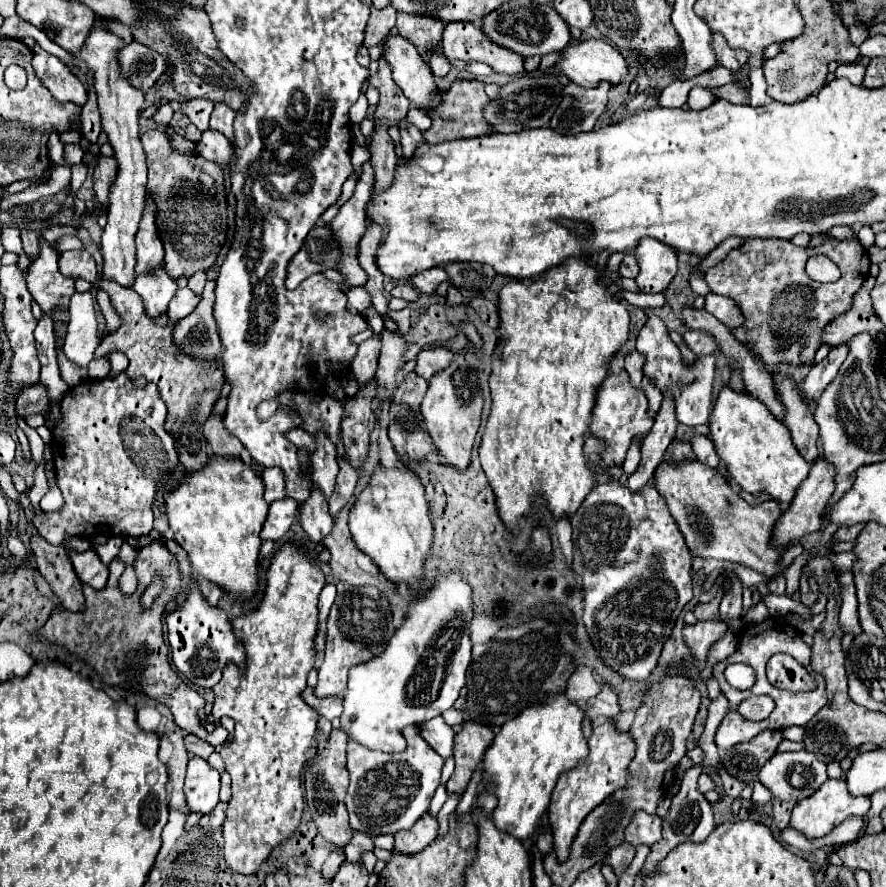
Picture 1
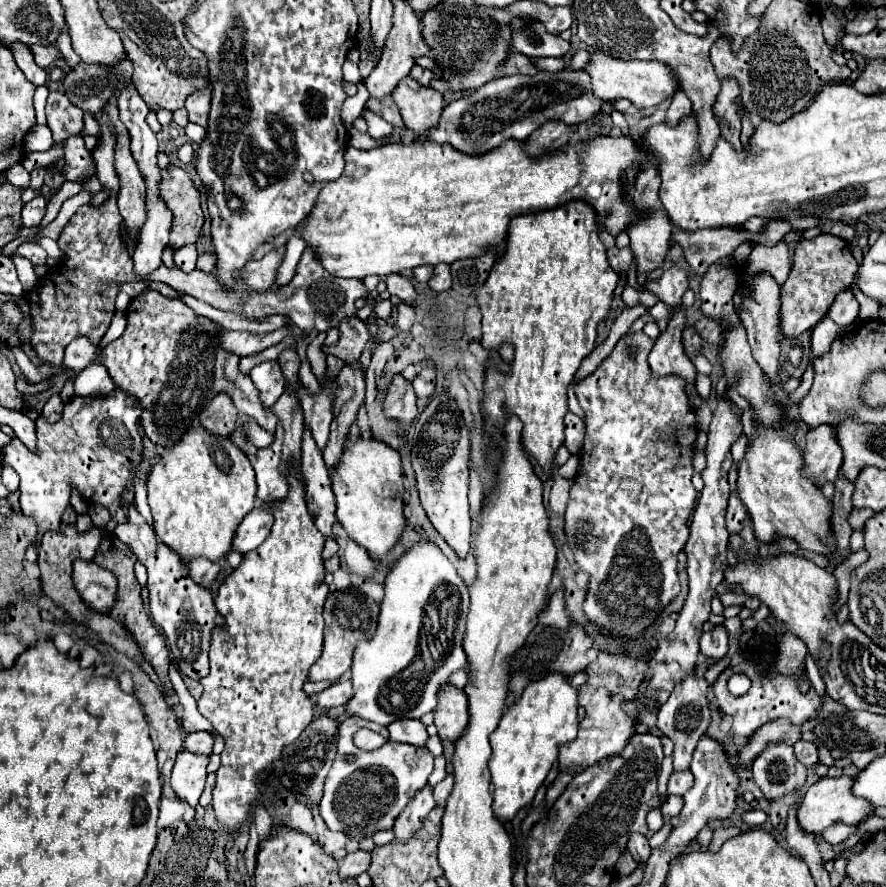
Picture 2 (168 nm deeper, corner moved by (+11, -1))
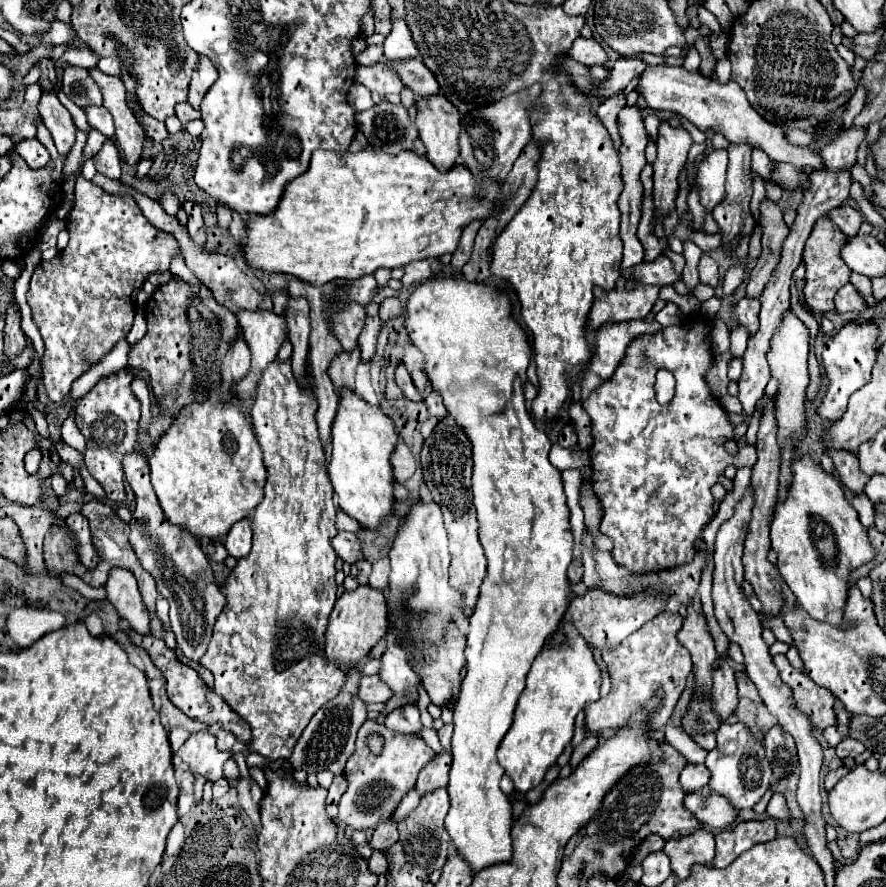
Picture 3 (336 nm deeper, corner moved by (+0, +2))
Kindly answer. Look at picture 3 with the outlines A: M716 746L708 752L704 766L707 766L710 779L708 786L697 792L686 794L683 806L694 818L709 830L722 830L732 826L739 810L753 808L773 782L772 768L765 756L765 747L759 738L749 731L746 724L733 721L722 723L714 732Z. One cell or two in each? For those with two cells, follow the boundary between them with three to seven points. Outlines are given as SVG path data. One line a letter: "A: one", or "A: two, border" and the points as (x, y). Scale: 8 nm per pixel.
A: two, border (707, 788), (722, 795), (733, 808), (738, 810)

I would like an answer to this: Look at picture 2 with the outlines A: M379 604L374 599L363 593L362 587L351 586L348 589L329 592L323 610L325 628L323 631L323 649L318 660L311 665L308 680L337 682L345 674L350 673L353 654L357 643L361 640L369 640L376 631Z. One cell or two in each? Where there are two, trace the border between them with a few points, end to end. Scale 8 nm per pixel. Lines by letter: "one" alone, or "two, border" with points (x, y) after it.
A: one

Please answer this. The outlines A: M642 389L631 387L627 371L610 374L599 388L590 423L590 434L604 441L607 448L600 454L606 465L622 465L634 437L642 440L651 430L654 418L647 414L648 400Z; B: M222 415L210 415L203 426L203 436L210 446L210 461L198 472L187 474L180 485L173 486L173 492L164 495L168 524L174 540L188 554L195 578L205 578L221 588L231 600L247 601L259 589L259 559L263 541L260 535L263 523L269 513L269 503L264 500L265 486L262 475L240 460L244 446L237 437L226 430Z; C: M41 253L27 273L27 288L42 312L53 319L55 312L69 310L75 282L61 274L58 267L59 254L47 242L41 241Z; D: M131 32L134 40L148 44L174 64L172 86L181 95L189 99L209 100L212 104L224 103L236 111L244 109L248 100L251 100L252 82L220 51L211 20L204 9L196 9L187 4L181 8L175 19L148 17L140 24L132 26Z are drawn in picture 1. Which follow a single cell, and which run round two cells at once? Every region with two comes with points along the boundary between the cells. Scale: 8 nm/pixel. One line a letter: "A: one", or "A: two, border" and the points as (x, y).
A: one
B: two, border (211, 454), (225, 456), (239, 458)
C: one
D: one

